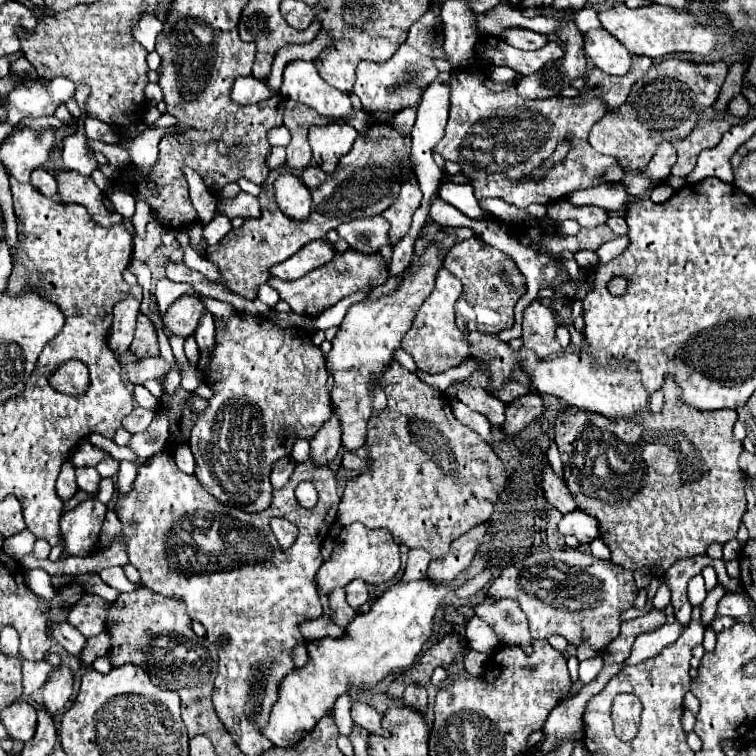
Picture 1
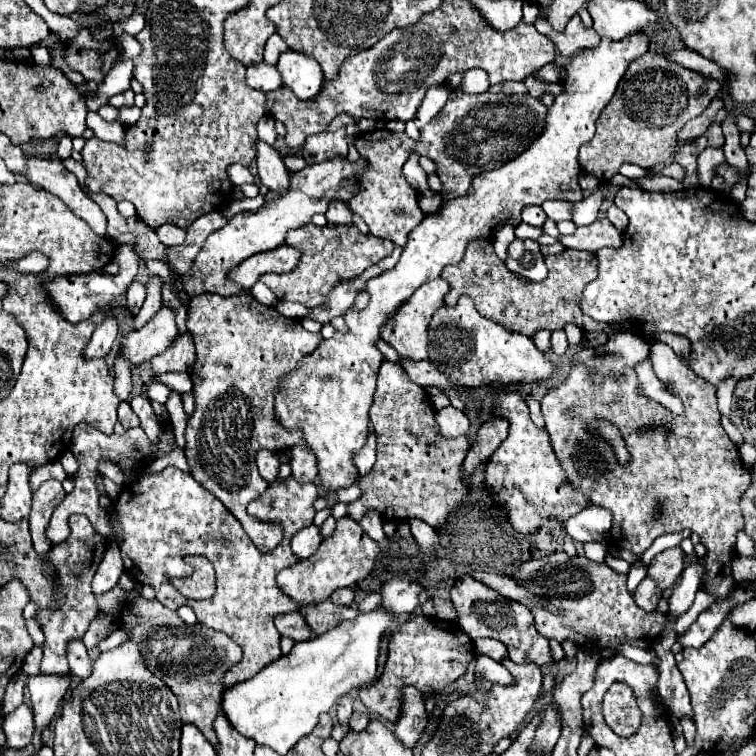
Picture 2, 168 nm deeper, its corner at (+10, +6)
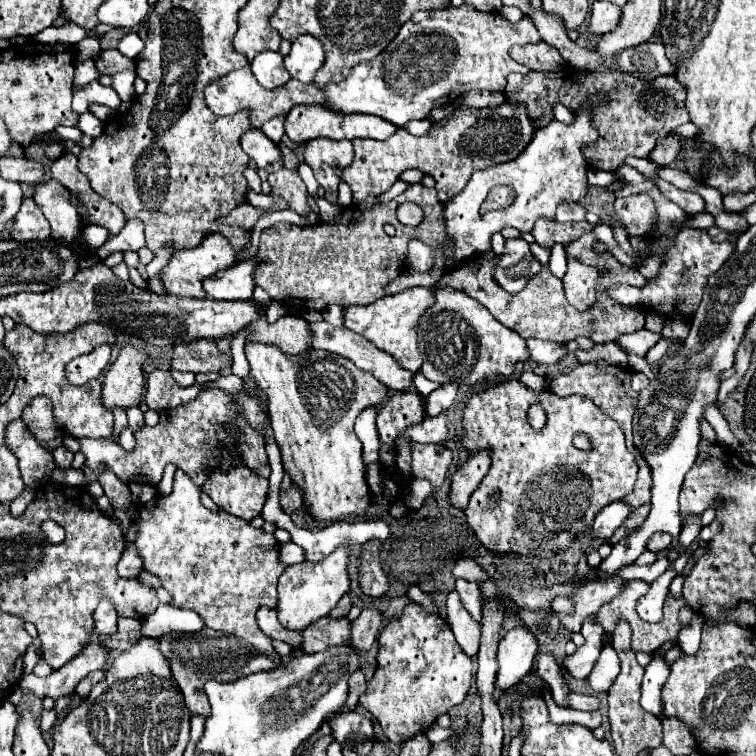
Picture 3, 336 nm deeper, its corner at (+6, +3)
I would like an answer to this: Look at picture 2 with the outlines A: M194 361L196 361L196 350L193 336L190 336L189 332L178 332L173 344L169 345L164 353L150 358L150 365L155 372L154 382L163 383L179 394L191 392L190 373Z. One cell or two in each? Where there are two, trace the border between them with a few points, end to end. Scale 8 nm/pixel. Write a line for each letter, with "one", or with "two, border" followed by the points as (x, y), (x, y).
A: two, border (155, 374), (167, 371), (180, 371), (189, 374)

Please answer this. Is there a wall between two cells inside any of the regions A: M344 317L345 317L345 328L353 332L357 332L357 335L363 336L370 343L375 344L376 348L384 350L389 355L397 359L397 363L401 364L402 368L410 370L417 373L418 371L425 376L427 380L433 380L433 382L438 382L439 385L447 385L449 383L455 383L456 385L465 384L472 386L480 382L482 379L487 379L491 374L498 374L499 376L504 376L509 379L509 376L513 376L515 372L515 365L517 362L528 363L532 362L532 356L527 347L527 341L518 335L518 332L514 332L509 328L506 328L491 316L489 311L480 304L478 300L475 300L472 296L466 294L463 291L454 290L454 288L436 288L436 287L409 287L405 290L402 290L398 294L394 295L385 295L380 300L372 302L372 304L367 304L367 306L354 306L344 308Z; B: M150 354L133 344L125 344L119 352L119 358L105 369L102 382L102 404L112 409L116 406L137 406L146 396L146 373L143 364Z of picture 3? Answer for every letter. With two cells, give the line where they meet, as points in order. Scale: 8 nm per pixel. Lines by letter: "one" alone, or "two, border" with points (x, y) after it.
A: two, border (434, 287), (433, 302), (418, 320), (416, 328), (417, 342), (422, 356), (420, 371)
B: one

